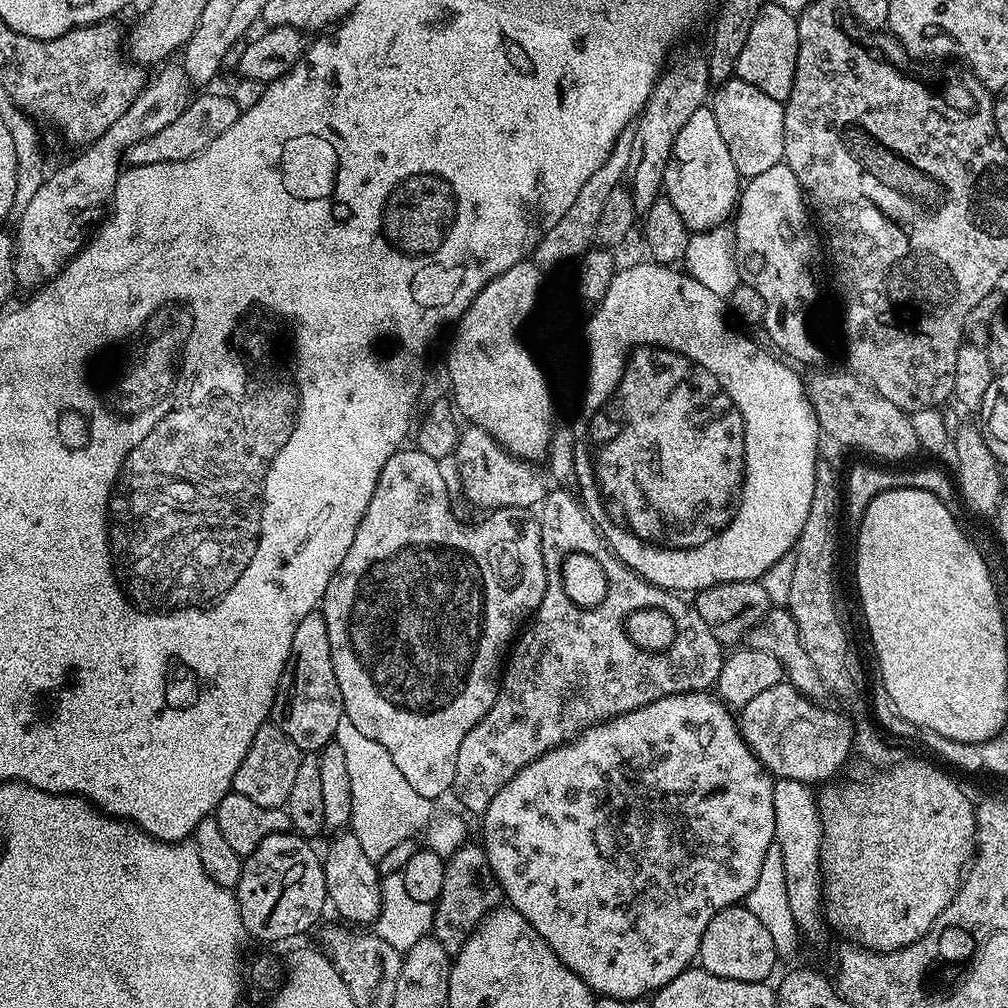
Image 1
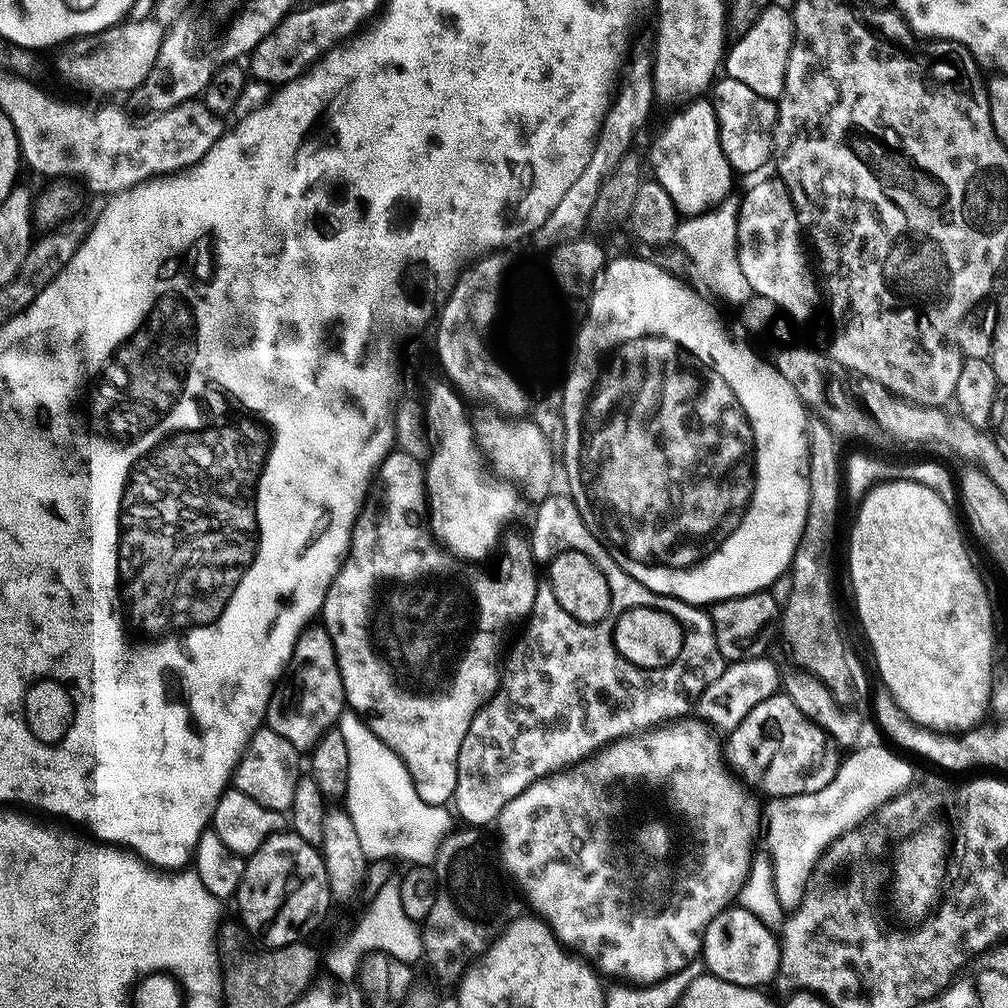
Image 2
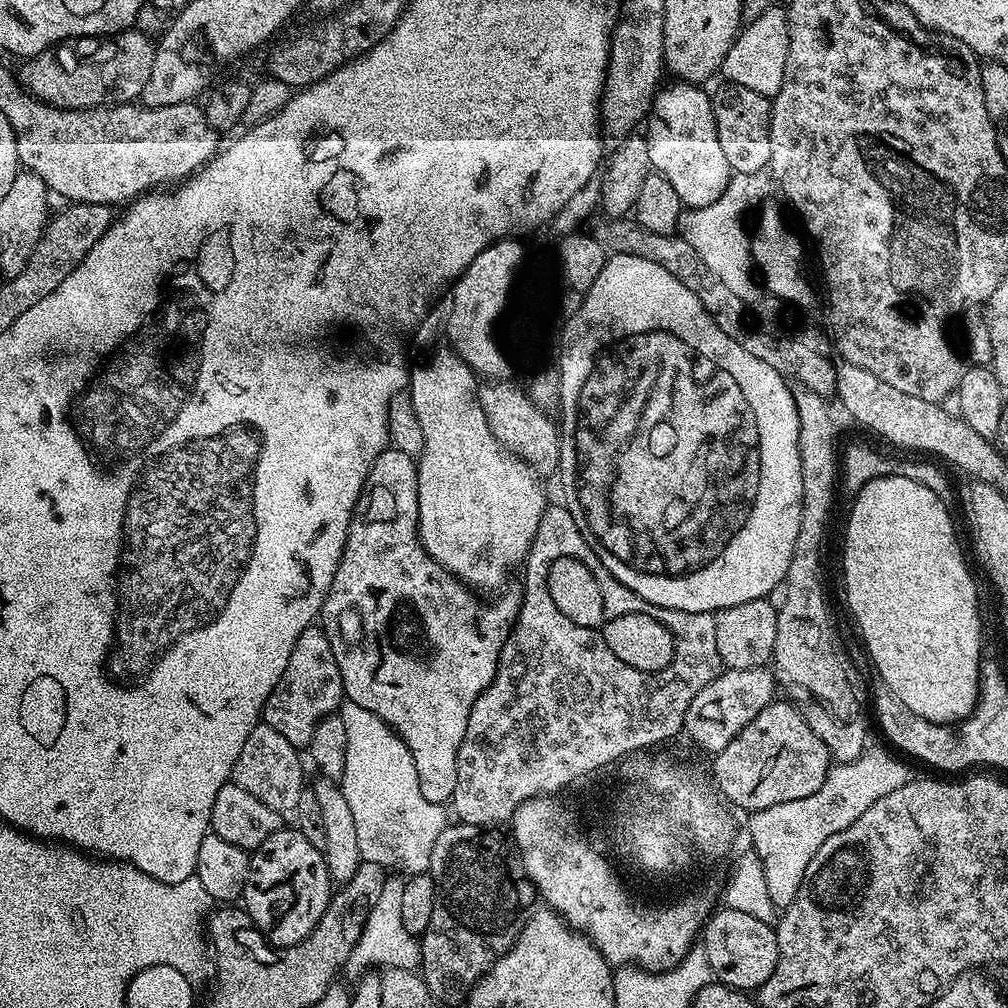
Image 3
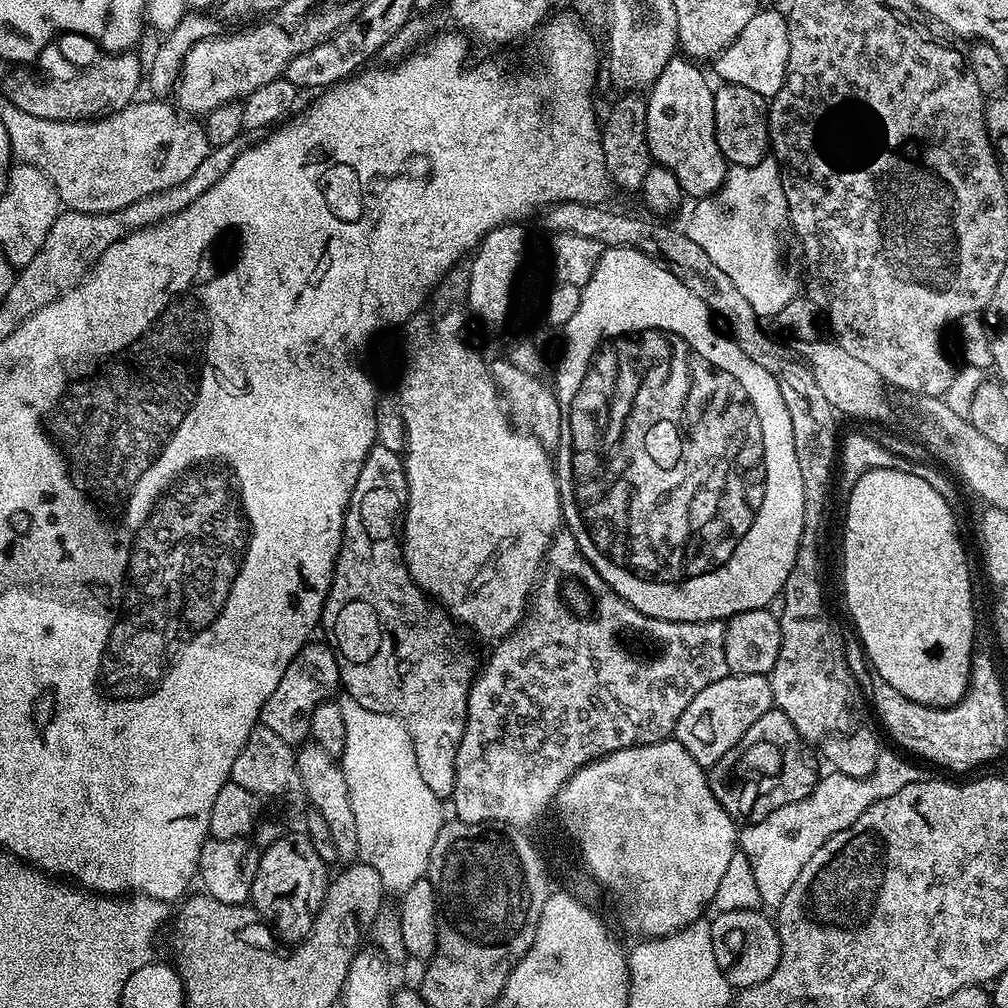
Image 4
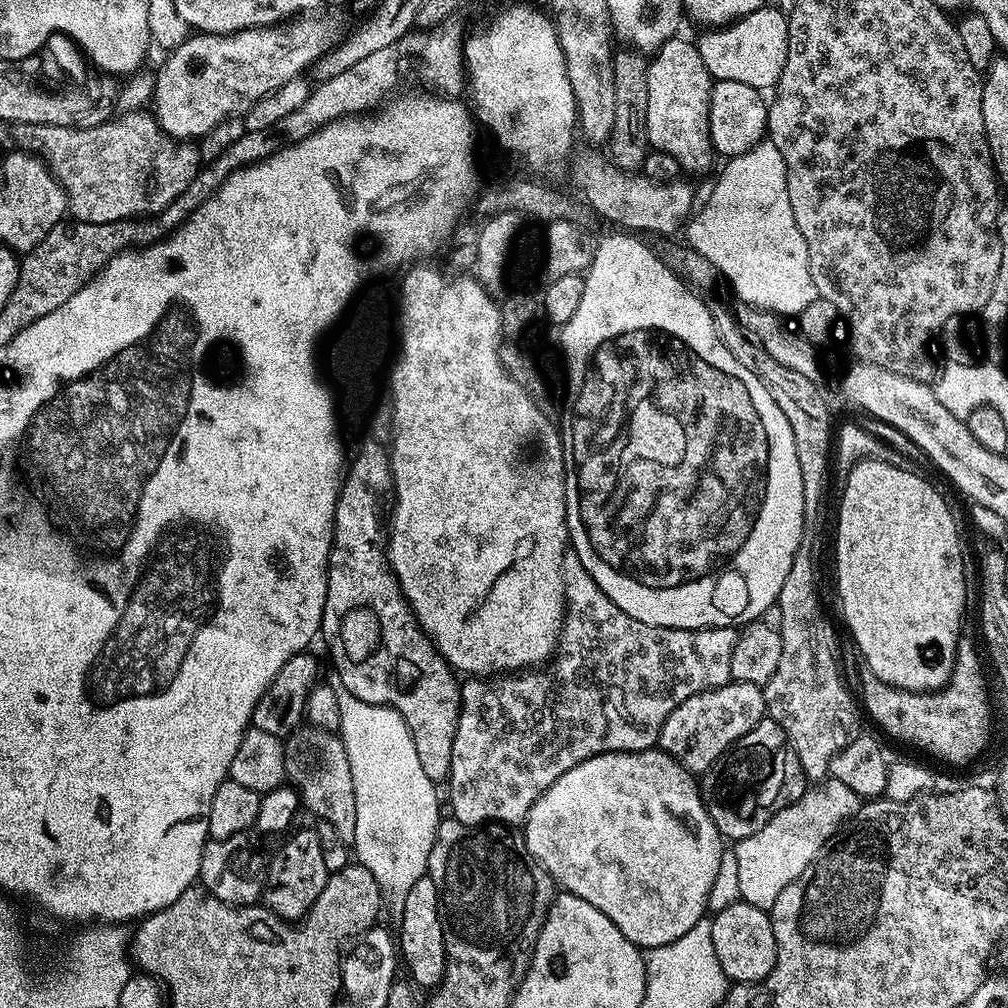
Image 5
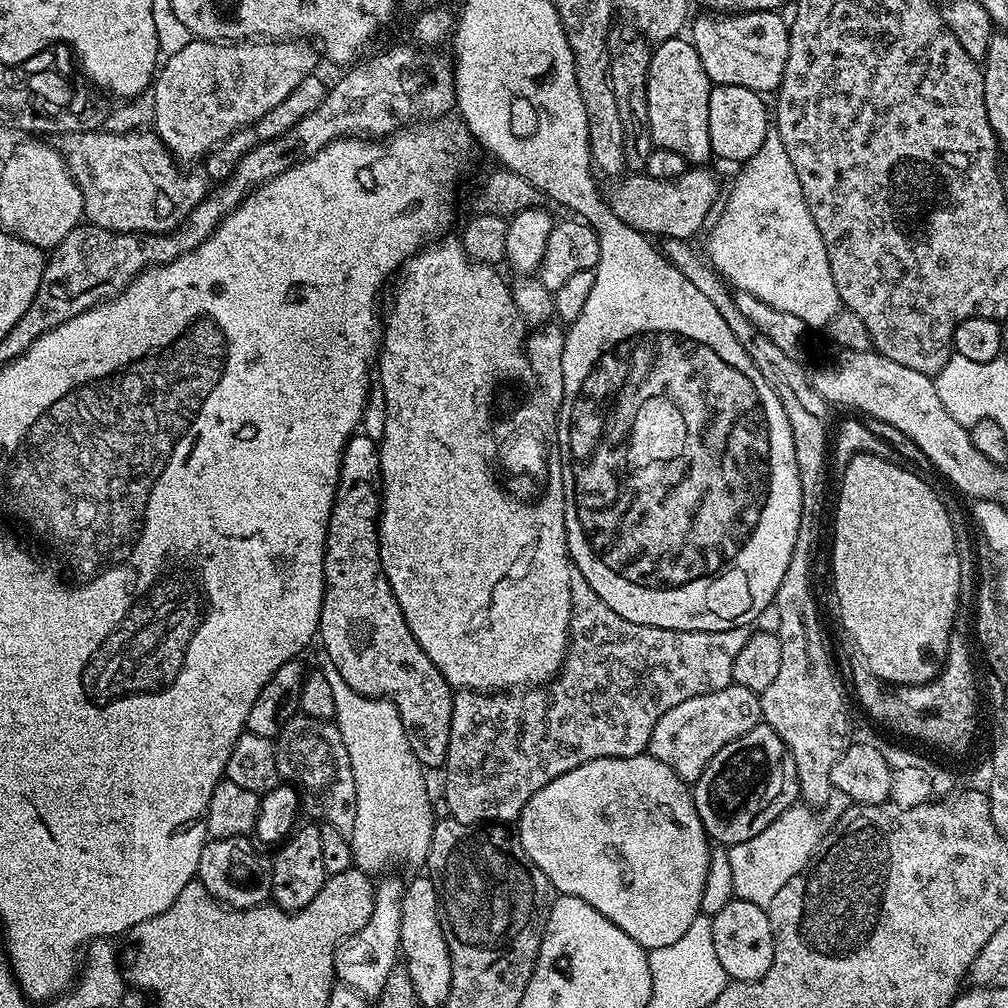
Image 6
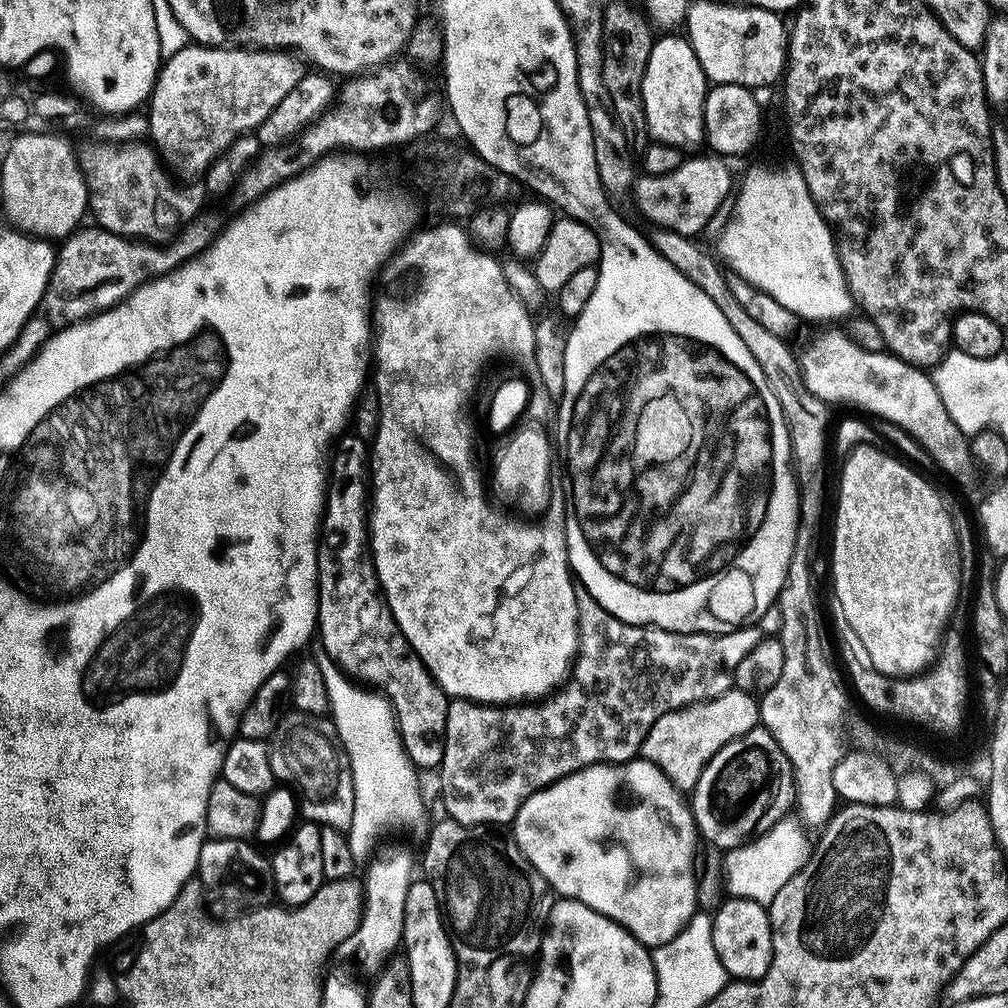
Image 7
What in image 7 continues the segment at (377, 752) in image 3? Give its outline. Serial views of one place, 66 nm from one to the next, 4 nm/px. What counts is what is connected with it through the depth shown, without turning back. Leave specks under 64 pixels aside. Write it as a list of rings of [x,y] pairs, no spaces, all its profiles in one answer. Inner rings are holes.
[[[317,651],[315,657],[318,666],[322,666],[322,678],[326,678],[330,719],[336,723],[340,745],[348,751],[350,770],[354,778],[354,818],[352,825],[346,829],[346,835],[354,858],[357,862],[364,862],[373,851],[376,835],[388,823],[401,820],[402,823],[408,824],[415,818],[416,812],[423,810],[420,780],[416,777],[418,770],[400,741],[396,713],[388,703],[387,696],[367,687],[359,688],[355,684],[357,681],[349,678],[345,670],[327,652]]]

